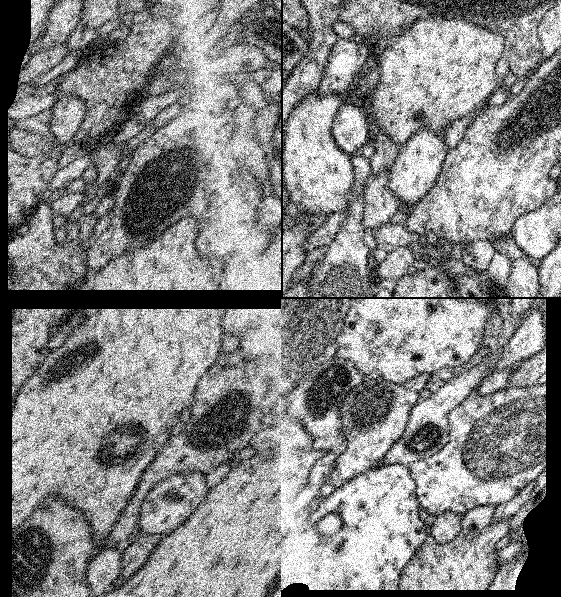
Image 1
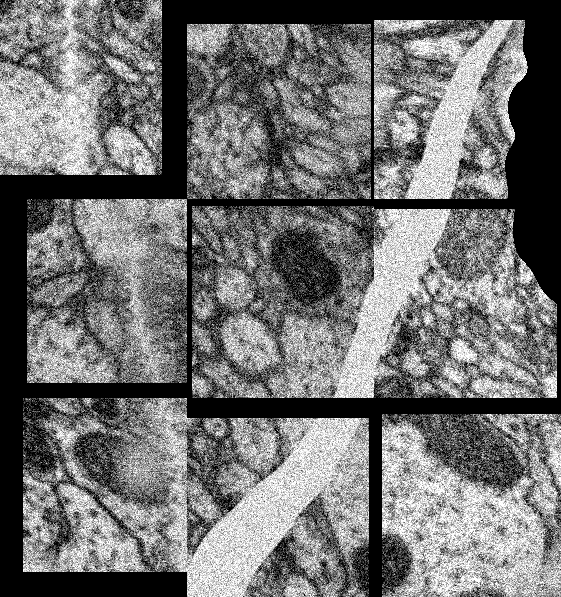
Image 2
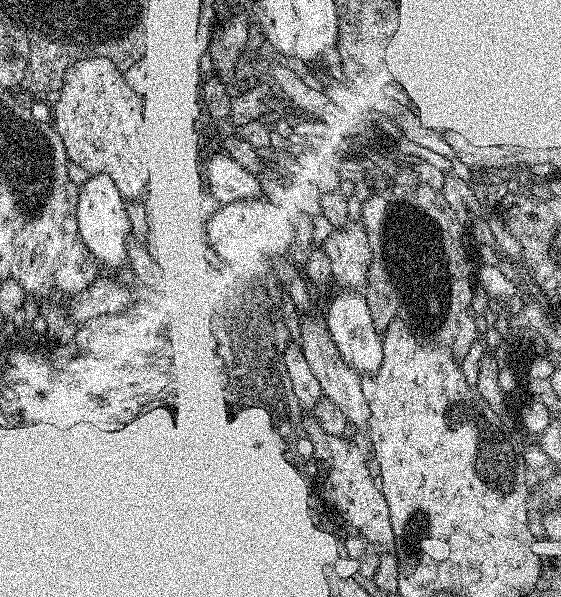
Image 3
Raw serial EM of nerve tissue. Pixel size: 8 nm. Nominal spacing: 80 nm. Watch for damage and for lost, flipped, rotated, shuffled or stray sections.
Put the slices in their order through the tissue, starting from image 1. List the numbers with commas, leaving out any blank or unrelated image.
1, 3, 2

